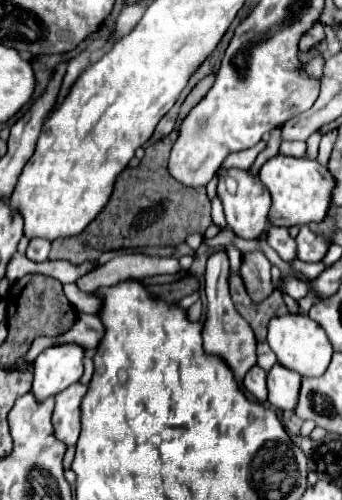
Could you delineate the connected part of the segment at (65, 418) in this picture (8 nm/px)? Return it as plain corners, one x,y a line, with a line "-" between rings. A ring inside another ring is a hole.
76,383
64,389
62,393
56,395
56,407
52,413
52,425
54,425
54,435
60,439
66,447
76,445
78,435
80,435
80,401
86,393
86,385

